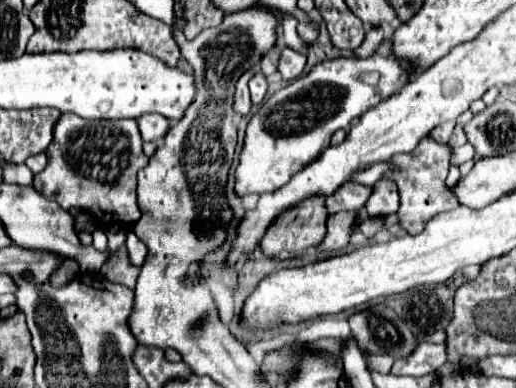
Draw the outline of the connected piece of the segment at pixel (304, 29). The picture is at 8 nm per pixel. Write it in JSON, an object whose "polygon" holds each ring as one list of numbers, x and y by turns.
{"polygon":[[314,20,312,24,306,24,306,22,300,22,297,26,298,36,308,42,308,44,314,44,316,38,318,38,318,22]]}

